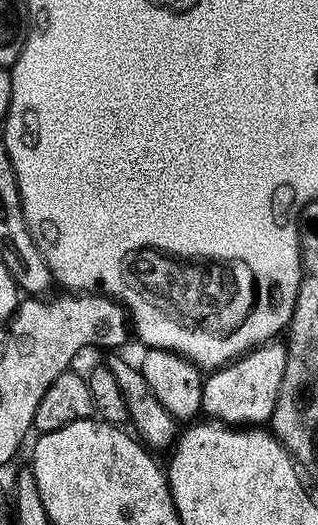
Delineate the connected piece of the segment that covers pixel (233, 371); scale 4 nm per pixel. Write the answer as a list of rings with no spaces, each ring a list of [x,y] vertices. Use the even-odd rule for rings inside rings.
[[[267,341],[238,356],[232,363],[212,370],[204,378],[202,412],[212,420],[232,427],[262,426],[270,422],[278,394],[287,379],[287,357],[289,351],[284,342]]]

